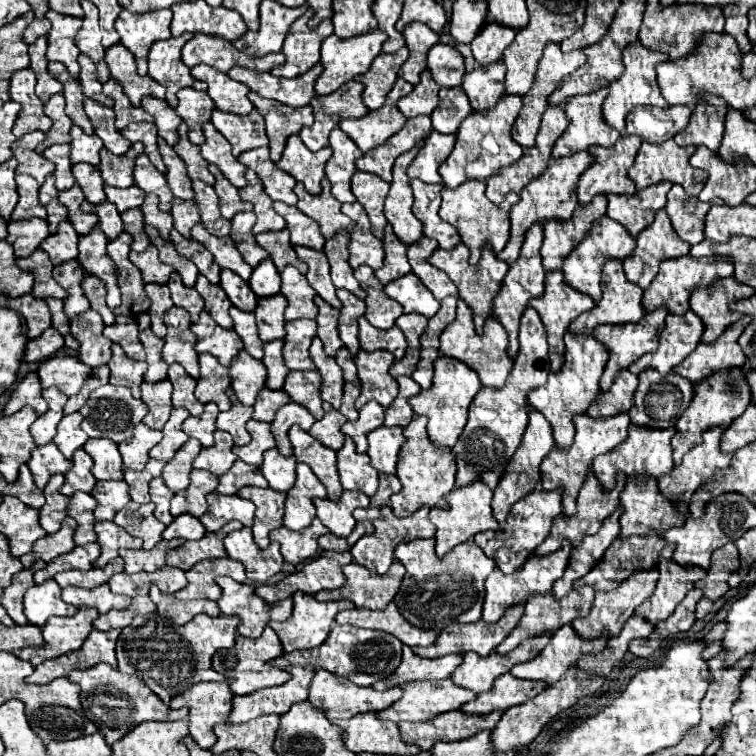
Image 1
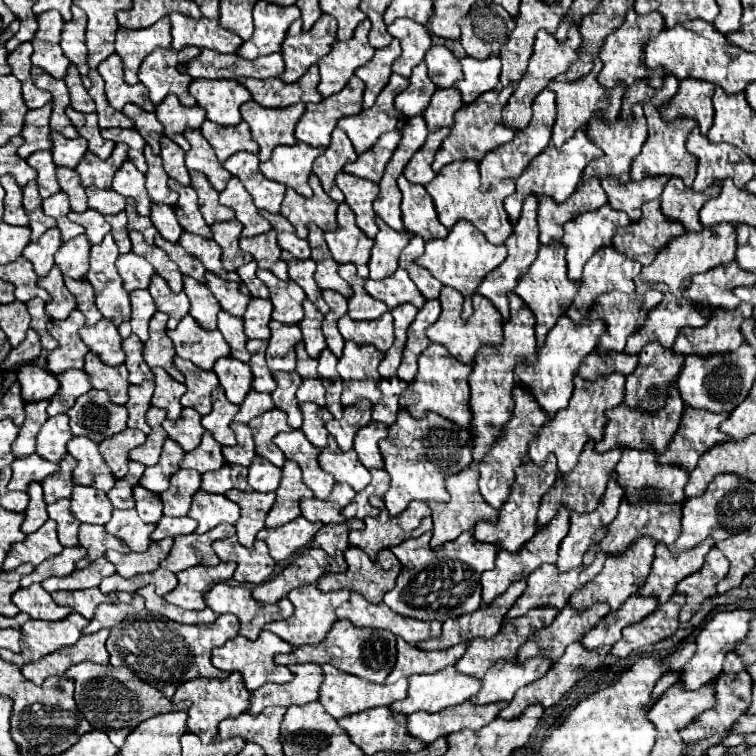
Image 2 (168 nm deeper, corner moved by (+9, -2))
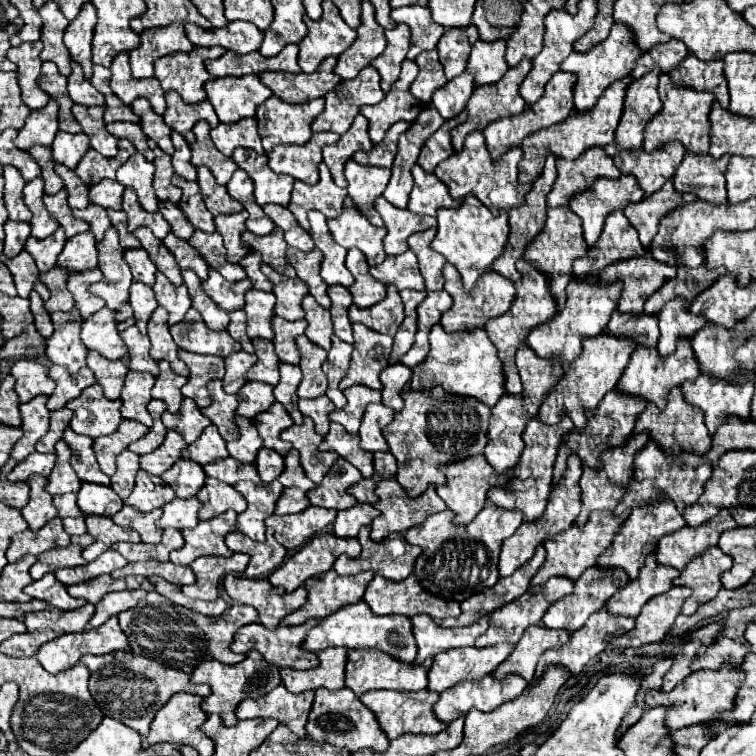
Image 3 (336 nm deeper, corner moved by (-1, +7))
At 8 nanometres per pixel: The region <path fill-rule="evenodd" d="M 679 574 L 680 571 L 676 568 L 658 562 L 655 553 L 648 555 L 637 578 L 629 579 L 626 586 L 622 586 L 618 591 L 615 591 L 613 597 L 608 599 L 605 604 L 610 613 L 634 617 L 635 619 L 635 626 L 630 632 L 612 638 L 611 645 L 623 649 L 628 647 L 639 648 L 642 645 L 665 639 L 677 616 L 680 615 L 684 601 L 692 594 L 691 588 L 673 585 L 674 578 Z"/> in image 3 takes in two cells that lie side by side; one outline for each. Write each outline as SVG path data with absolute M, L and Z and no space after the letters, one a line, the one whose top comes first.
M655 553L649 554L643 562L636 579L629 579L626 586L615 591L605 606L615 615L639 616L650 598L670 590L673 580L680 571L658 562Z
M672 585L667 592L650 598L636 617L635 626L630 632L612 638L611 645L623 649L639 648L664 640L680 615L684 601L691 597L691 594L691 588Z

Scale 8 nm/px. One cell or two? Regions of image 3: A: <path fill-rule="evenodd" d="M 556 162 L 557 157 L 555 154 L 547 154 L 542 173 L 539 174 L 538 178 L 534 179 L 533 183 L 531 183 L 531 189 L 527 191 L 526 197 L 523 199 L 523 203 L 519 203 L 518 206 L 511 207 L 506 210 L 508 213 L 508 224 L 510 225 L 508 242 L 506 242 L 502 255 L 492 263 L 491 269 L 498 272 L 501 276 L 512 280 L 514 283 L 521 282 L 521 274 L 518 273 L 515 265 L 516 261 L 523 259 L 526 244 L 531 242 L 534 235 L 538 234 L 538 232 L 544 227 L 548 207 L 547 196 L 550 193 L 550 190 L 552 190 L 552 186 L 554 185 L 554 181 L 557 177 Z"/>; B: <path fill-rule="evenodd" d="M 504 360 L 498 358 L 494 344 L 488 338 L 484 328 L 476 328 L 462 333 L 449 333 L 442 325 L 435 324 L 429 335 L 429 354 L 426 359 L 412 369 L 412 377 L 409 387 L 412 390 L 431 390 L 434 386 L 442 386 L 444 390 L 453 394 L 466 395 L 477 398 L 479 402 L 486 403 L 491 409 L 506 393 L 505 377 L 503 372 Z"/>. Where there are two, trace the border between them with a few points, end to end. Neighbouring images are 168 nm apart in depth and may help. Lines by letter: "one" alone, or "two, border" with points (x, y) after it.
A: one
B: one

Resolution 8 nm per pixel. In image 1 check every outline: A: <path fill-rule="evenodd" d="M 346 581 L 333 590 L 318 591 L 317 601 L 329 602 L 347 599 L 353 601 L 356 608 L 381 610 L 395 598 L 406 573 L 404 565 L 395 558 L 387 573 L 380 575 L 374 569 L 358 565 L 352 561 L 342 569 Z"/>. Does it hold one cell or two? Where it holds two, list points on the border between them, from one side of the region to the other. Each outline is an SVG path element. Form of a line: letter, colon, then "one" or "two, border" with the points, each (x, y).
A: one

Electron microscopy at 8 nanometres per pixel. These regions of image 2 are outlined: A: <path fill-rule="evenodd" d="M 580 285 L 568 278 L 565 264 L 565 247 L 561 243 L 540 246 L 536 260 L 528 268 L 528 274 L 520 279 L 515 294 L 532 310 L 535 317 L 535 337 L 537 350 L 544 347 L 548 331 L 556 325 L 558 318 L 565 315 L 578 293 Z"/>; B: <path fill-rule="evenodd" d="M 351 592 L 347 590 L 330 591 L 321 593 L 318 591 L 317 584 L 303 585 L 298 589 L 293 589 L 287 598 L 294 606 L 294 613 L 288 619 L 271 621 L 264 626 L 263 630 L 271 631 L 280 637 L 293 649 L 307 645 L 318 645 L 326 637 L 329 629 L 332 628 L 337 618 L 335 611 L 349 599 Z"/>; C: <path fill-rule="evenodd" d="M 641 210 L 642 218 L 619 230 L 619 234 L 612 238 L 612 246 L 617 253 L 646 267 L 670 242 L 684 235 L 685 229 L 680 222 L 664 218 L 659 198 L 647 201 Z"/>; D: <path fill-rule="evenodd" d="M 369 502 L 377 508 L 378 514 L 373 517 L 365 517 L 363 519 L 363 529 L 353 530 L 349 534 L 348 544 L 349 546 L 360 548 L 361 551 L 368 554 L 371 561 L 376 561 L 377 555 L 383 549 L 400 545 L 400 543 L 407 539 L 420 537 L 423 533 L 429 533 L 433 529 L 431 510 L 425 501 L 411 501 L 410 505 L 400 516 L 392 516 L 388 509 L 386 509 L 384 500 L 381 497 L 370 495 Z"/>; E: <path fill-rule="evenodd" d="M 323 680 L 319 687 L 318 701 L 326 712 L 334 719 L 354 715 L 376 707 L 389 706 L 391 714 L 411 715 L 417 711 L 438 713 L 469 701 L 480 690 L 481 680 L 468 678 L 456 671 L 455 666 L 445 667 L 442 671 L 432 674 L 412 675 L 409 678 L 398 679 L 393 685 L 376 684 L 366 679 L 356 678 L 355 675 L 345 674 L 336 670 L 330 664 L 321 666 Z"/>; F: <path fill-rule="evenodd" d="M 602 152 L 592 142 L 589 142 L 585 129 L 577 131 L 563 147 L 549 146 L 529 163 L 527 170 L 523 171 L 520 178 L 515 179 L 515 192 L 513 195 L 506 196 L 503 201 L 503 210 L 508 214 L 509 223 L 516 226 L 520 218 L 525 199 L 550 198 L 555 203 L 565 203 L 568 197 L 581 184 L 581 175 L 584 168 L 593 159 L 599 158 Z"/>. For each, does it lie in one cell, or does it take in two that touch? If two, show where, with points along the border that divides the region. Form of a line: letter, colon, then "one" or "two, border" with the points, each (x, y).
A: one
B: one
C: one
D: one
E: two, border (407, 678), (408, 683), (404, 697), (395, 700), (389, 706)
F: one

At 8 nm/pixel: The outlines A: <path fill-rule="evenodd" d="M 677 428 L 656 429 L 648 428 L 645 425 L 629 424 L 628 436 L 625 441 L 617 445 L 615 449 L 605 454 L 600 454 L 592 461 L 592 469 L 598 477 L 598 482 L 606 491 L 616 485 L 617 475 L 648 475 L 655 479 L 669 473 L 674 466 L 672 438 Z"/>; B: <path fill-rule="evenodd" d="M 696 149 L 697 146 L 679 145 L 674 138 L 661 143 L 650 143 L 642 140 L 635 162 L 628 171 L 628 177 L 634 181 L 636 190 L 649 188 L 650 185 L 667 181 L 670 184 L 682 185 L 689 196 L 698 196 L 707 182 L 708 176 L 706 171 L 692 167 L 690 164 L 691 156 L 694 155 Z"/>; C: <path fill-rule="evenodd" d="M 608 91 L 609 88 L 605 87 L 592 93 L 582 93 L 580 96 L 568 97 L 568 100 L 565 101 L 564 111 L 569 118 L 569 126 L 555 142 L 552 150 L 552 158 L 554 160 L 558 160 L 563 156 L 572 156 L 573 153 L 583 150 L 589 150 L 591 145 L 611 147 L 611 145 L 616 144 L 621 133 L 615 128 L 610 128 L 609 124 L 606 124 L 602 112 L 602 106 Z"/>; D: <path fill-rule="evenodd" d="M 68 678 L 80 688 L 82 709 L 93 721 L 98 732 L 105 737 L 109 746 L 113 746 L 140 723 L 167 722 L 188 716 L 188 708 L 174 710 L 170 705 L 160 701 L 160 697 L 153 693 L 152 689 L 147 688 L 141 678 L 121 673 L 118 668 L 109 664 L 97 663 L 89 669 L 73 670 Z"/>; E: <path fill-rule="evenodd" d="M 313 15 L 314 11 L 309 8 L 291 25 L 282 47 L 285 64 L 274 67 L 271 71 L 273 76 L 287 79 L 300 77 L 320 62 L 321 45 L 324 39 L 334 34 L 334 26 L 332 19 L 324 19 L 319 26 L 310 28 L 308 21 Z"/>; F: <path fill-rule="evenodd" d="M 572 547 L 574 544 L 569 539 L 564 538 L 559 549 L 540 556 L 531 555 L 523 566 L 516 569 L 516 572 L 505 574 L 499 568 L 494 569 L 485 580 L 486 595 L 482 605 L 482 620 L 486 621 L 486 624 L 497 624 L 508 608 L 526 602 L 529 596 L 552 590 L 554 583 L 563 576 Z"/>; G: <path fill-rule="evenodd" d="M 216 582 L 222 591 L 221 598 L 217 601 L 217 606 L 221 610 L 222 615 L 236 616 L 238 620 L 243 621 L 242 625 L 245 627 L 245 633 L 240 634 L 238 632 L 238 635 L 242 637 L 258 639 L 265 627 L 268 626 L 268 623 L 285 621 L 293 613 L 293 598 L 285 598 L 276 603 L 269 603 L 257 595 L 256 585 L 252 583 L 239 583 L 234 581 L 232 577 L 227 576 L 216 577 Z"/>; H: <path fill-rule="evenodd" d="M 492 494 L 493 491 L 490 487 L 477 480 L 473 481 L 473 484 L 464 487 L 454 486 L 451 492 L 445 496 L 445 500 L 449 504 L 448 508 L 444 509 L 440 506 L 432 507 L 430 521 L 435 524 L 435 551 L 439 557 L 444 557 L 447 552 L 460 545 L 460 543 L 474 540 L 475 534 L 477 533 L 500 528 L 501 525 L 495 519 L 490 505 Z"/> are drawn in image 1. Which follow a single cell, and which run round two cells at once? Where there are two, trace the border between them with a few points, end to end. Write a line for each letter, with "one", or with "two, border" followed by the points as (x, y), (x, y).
A: one
B: one
C: one
D: one
E: one
F: one
G: one
H: one

